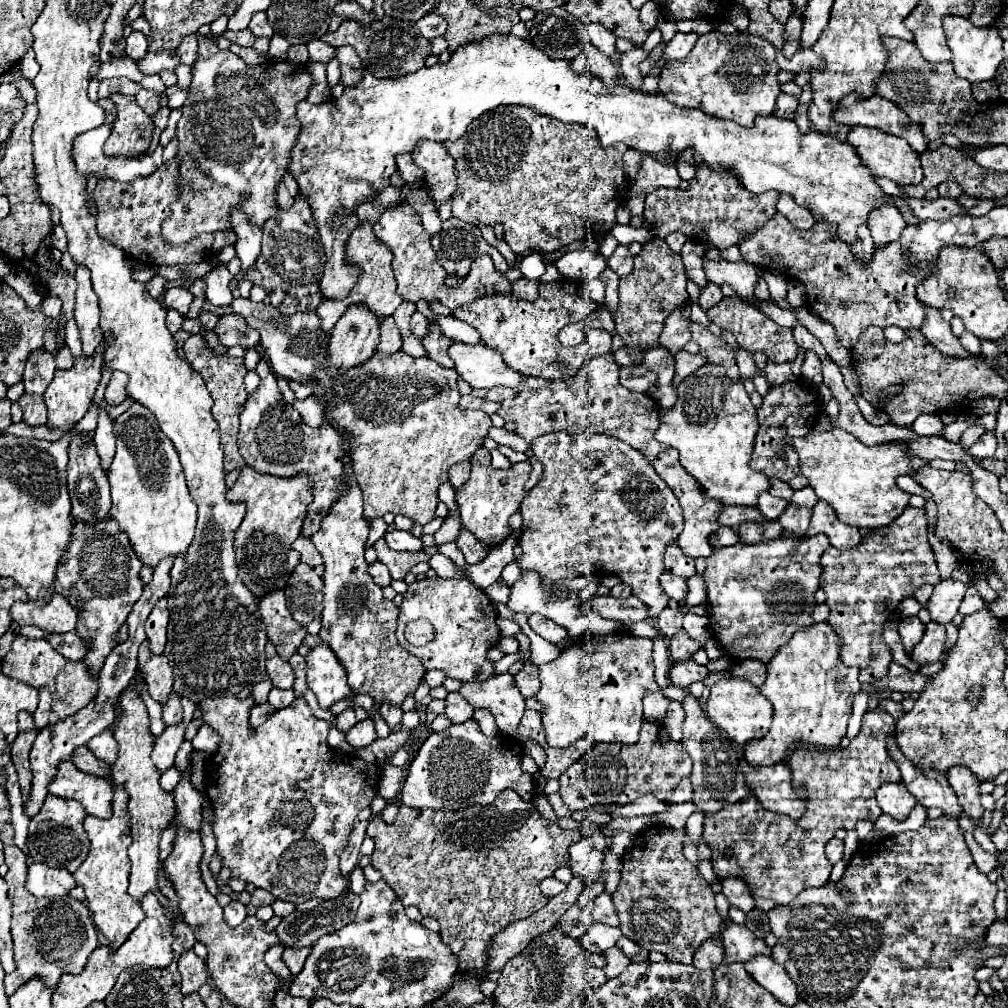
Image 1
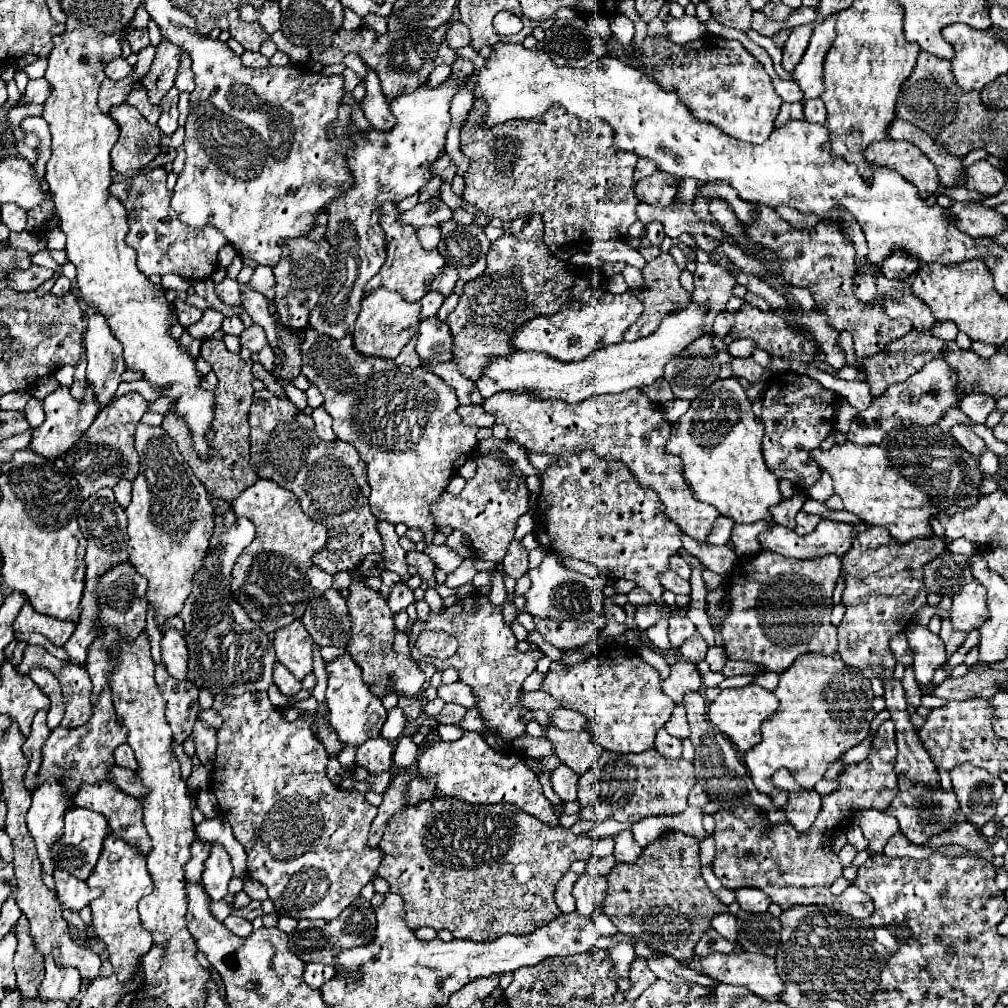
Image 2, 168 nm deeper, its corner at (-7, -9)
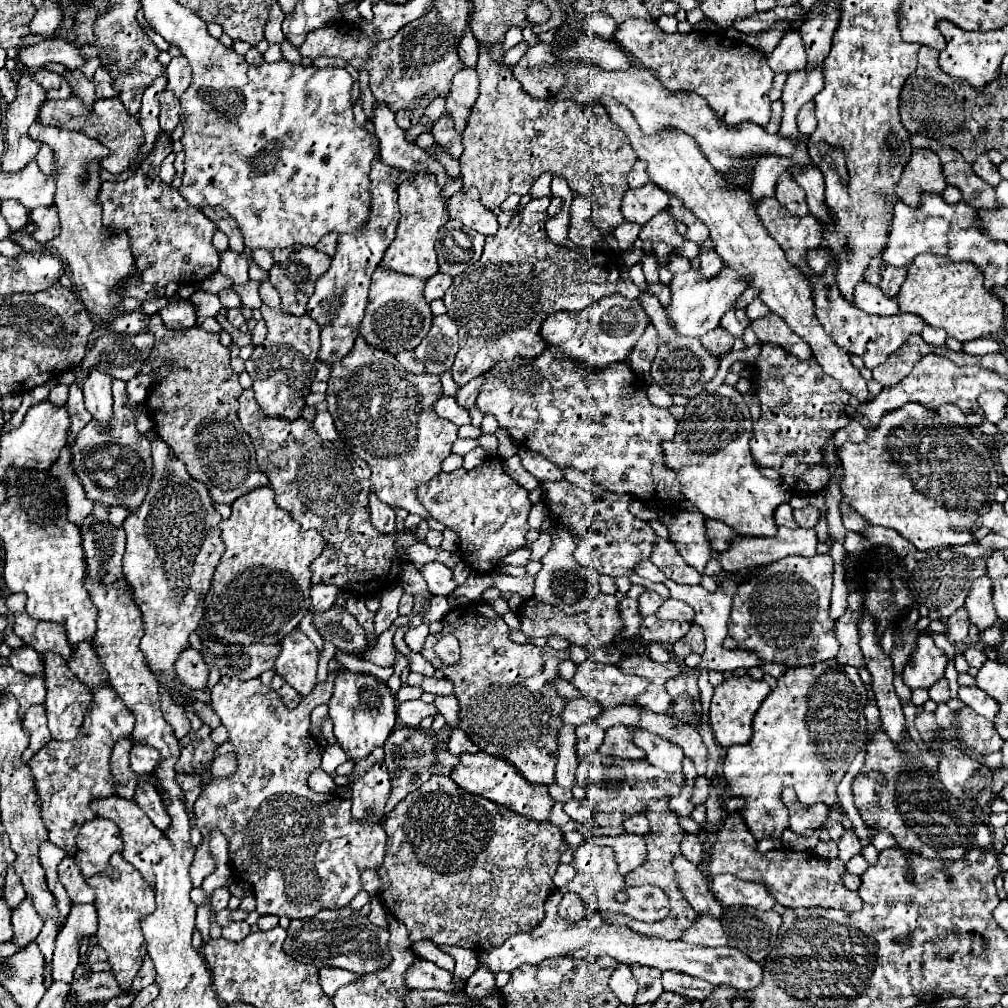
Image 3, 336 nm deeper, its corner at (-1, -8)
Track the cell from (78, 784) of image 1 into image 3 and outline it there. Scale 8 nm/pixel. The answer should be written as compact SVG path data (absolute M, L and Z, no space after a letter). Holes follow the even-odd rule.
M109 796L109 798L103 798L103 800L95 800L93 802L93 810L101 816L101 818L107 818L107 820L113 820L119 830L121 830L121 838L125 842L125 850L123 850L123 858L133 864L141 876L145 878L145 882L155 888L155 874L153 874L153 866L163 858L167 856L173 848L171 848L171 842L165 838L165 834L153 826L151 818L131 800L123 800L119 796Z

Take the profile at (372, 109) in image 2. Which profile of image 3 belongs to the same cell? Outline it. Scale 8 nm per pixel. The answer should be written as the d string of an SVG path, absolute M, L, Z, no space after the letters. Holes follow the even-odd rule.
M377 104L373 110L373 124L375 124L375 136L379 138L379 158L391 166L399 168L403 172L423 172L423 170L439 170L441 184L447 182L447 174L441 166L433 168L433 156L429 156L425 150L421 150L417 144L407 142L405 132L397 126L395 114L387 110L387 106Z

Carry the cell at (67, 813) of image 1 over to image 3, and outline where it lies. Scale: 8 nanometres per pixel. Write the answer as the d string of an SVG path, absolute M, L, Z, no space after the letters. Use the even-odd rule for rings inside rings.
M105 818L85 822L77 834L79 854L73 856L81 868L83 878L95 874L109 874L109 860L115 852L123 852L123 840L119 838L119 826Z

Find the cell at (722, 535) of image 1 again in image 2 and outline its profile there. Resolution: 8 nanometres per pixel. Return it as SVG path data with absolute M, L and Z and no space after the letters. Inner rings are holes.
M686 533L682 535L683 547L697 559L701 559L705 563L707 569L719 573L719 575L729 575L729 571L733 571L735 563L737 563L737 553L731 545L700 545Z

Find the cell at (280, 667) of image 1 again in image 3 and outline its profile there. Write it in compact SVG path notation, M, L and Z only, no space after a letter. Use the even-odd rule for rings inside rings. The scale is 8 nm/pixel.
M275 676L273 678L273 682L271 682L271 688L279 694L279 698L283 700L283 704L291 710L291 708L297 708L299 706L299 702L301 702L301 696L299 694L295 694L295 690L291 690L291 686L287 686L279 676Z

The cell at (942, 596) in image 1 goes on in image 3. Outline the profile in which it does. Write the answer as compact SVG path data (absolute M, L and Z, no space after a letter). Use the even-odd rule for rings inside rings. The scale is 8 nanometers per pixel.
M987 576L977 578L973 582L971 594L965 602L971 624L975 624L979 630L991 628L997 622L997 614L993 608L993 584Z

